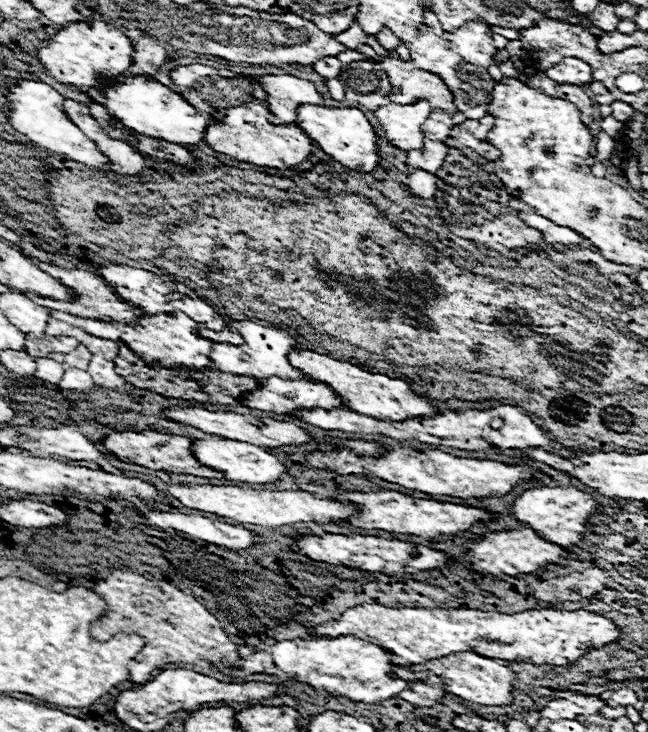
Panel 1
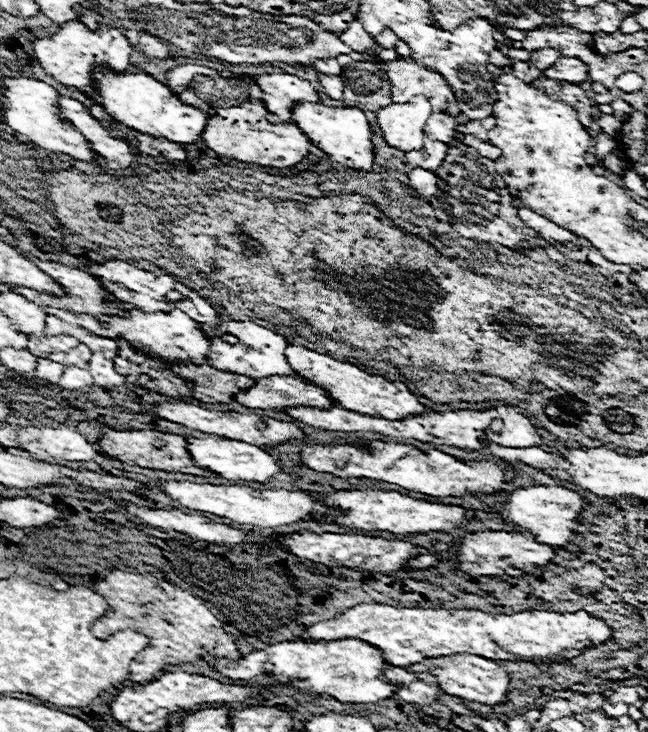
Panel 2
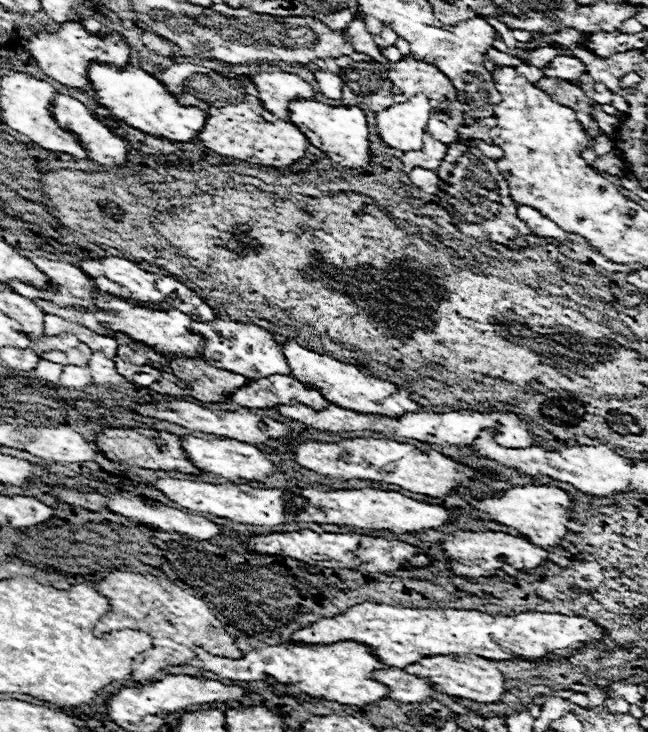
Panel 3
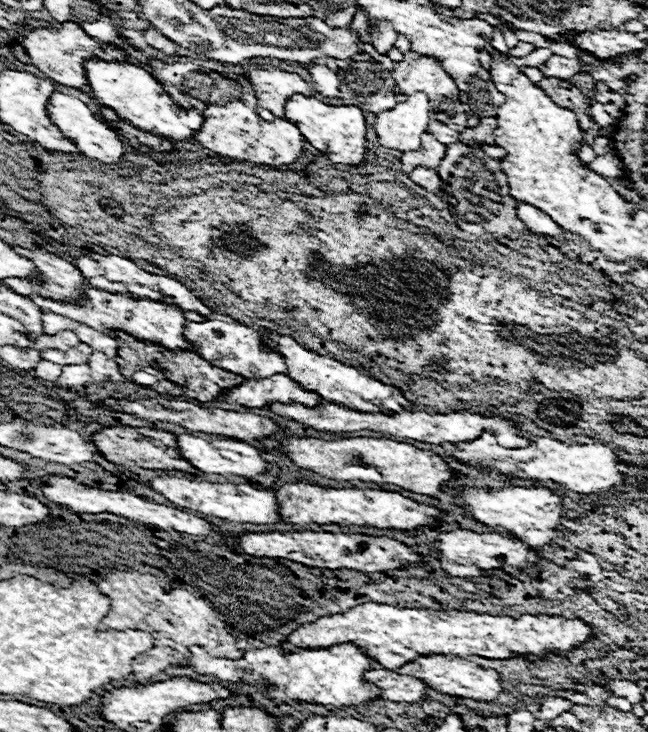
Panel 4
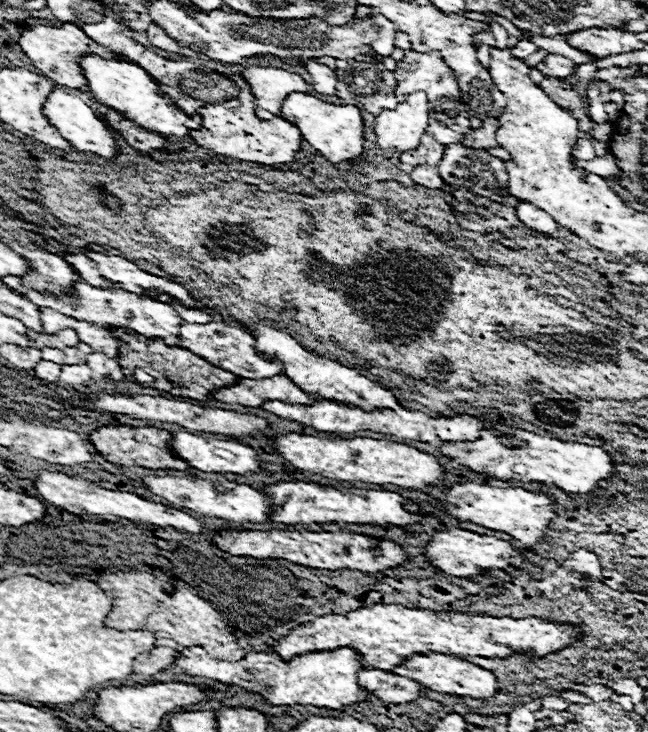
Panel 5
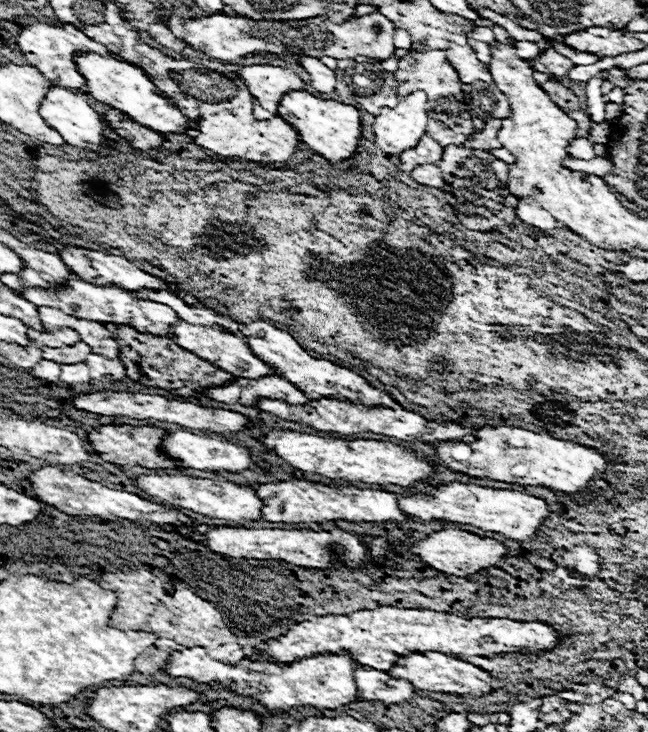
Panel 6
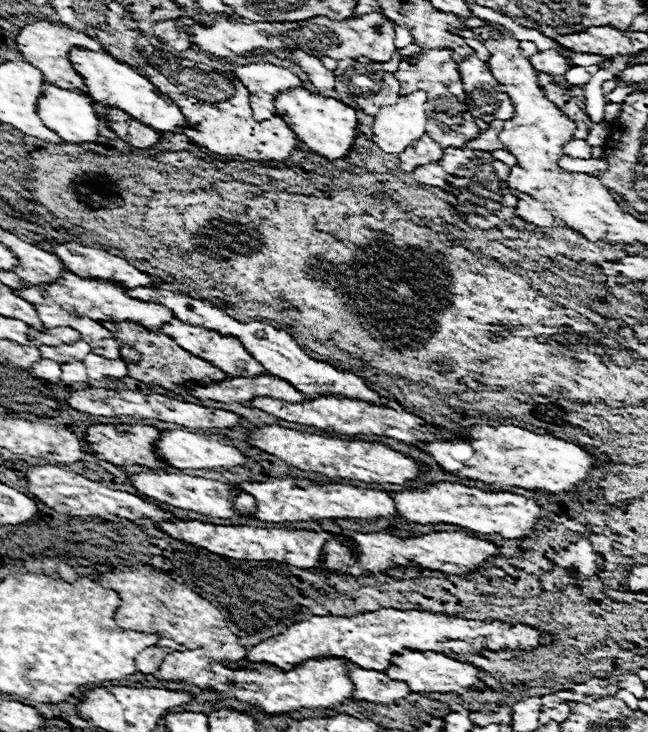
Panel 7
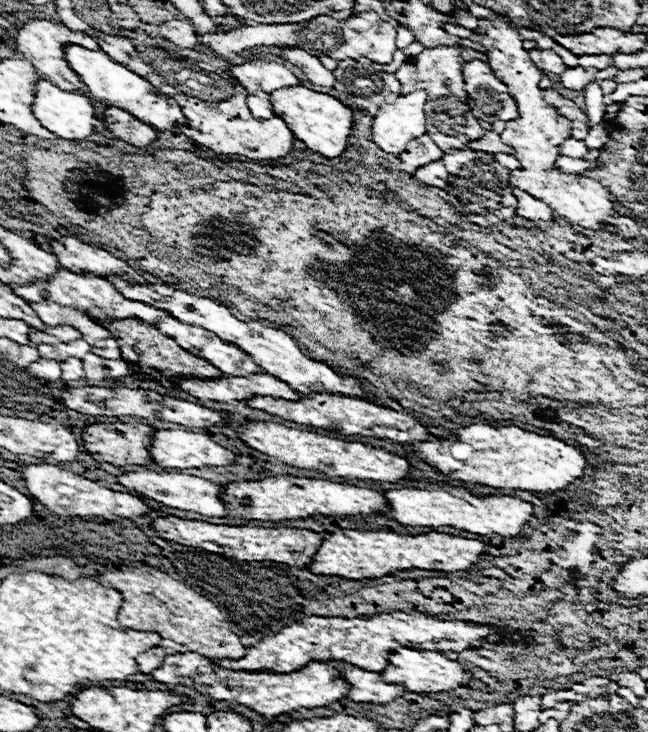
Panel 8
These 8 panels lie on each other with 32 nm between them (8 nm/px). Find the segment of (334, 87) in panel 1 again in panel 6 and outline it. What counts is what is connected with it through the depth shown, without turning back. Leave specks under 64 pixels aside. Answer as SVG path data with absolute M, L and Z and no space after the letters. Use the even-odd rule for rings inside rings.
M298 54L298 64L310 74L310 80L312 80L312 86L318 90L318 92L334 92L334 84L336 84L336 76L330 68L326 68L318 58L312 58L312 56L304 56L304 54Z

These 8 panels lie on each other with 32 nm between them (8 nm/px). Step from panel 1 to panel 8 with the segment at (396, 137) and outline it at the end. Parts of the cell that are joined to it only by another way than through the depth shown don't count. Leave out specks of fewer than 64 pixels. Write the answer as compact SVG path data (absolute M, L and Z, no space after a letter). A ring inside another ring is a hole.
M426 92L400 96L394 104L382 104L372 122L372 140L388 154L400 154L406 144L426 134Z

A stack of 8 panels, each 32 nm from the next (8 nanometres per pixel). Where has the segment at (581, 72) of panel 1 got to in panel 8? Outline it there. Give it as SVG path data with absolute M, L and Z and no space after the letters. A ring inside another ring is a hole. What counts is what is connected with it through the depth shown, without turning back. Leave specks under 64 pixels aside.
M534 48L530 52L532 62L544 72L544 74L562 74L566 70L562 58L554 52L554 50L542 50L542 48Z

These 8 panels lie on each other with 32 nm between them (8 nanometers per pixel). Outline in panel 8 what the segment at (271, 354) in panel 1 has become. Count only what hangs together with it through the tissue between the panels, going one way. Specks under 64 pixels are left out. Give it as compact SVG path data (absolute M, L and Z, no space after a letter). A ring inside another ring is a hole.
M168 316L156 324L156 330L164 332L164 336L172 336L184 350L192 352L194 356L204 356L204 360L208 360L224 376L248 376L248 372L262 372L262 368L254 364L254 360L240 348L226 344L200 326L190 326Z

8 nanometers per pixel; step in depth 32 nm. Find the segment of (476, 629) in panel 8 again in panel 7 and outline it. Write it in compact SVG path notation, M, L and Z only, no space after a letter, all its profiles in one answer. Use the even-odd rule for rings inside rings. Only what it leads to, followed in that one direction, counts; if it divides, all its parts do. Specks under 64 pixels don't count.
M384 608L378 612L356 614L352 618L346 616L310 616L298 624L292 624L284 630L284 634L262 640L258 646L250 648L246 658L238 662L224 660L222 664L228 668L242 668L246 664L270 664L280 670L292 670L298 664L310 658L346 658L352 664L364 670L384 672L388 668L392 654L408 648L408 650L434 650L434 652L480 652L488 646L488 650L498 648L522 648L530 650L540 646L540 632L530 626L510 626L502 622L478 622L478 620L462 620L448 618L444 614L418 612L418 610L392 610Z

